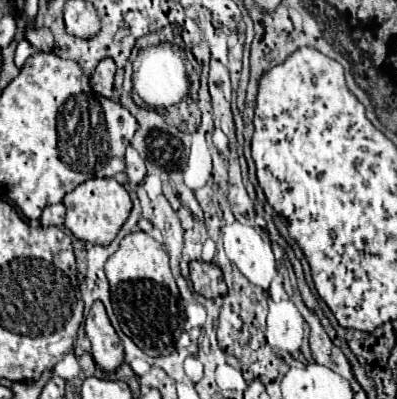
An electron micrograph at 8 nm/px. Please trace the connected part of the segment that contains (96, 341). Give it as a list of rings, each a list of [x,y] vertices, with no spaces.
[[[101,301],[93,303],[85,319],[85,333],[91,341],[91,355],[95,365],[103,373],[115,373],[123,363],[123,343],[117,337]]]

